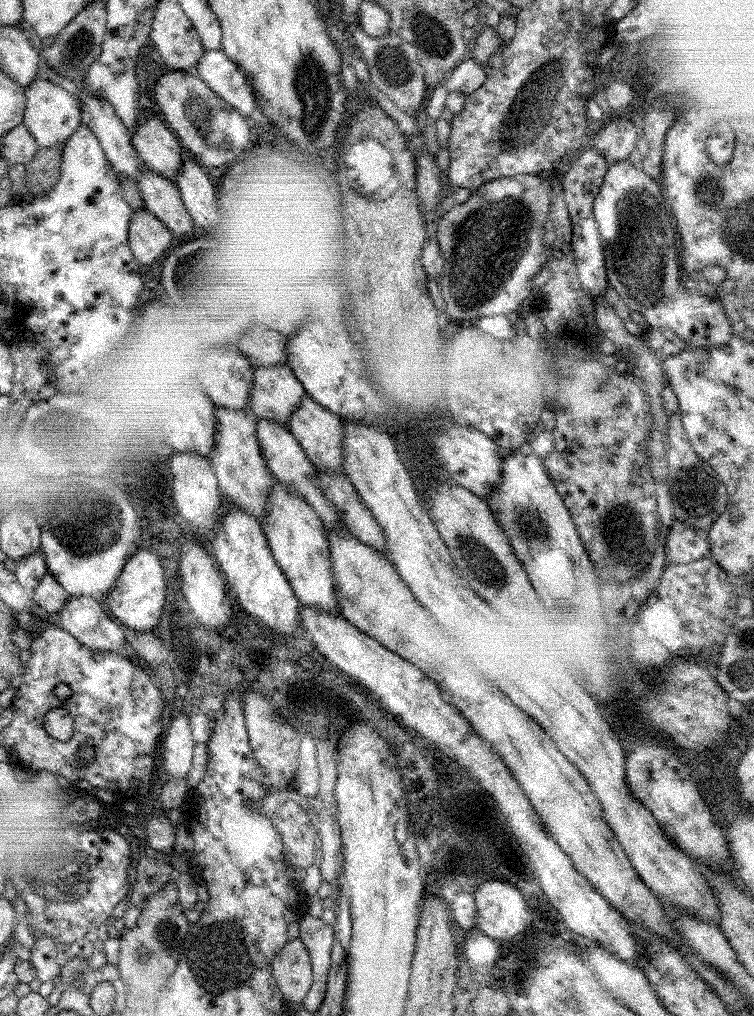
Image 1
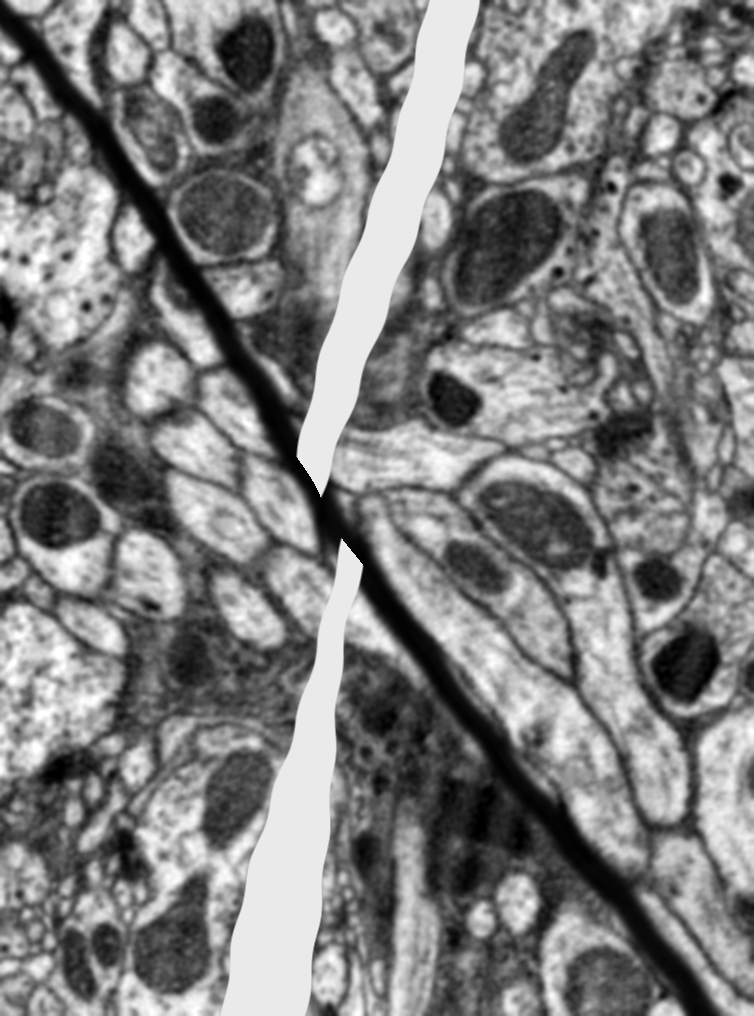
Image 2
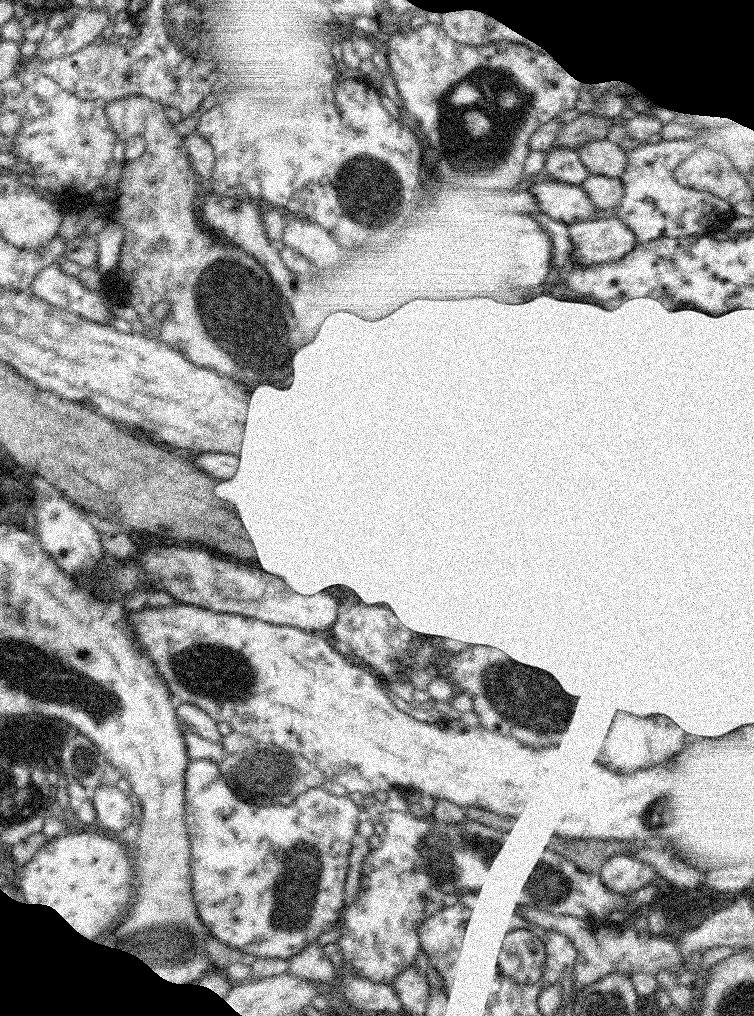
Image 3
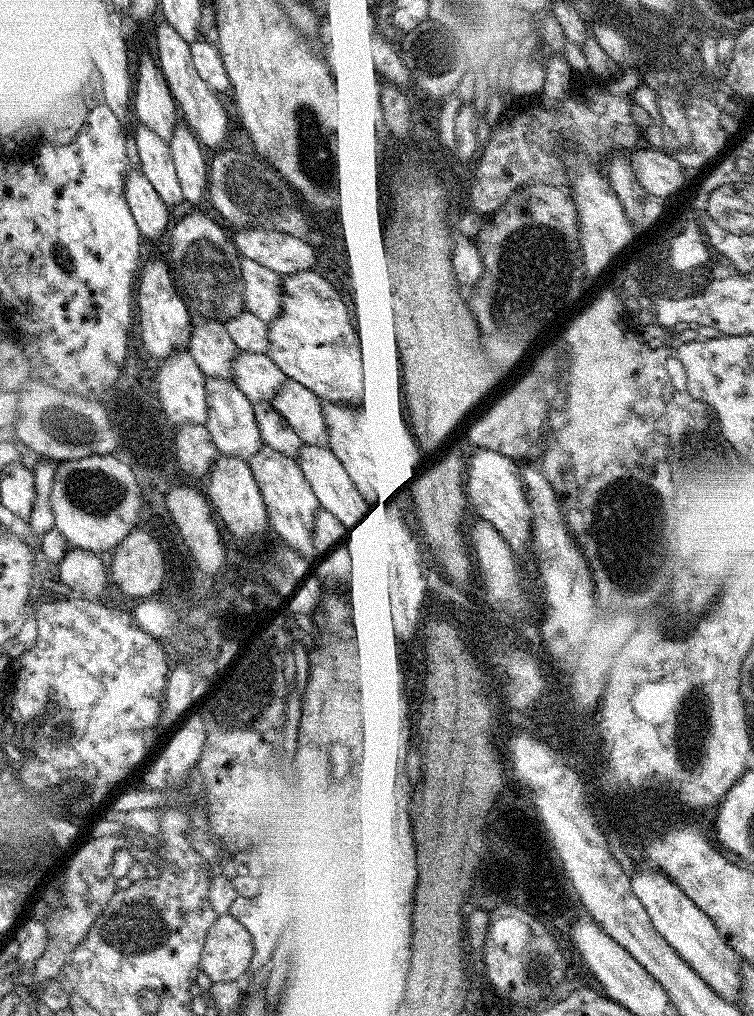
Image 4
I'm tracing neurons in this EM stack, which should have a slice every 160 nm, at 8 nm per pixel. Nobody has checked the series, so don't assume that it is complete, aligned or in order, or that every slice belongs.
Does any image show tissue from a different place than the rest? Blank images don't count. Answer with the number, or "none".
none

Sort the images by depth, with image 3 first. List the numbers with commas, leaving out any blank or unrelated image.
3, 4, 1, 2

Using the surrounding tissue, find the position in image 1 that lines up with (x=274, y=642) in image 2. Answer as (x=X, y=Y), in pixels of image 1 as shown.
(x=239, y=651)

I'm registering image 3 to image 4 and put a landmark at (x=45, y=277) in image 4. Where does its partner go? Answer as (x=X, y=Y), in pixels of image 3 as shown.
(x=708, y=294)

